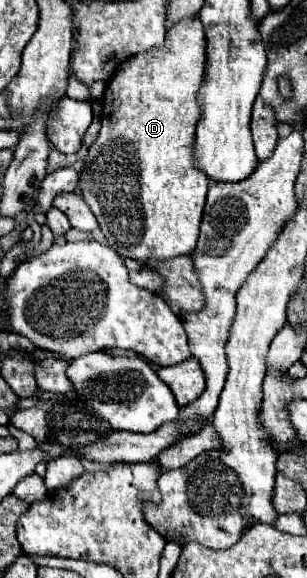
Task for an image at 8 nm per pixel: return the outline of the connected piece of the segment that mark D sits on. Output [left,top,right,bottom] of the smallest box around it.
[80,17,210,261]

